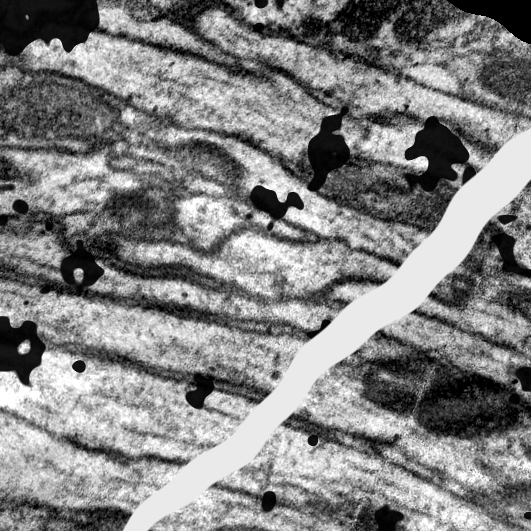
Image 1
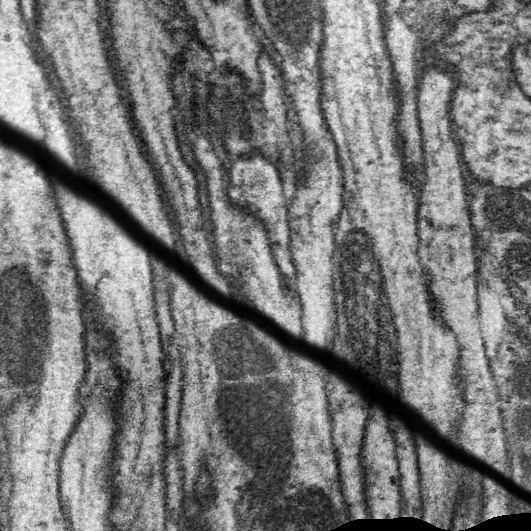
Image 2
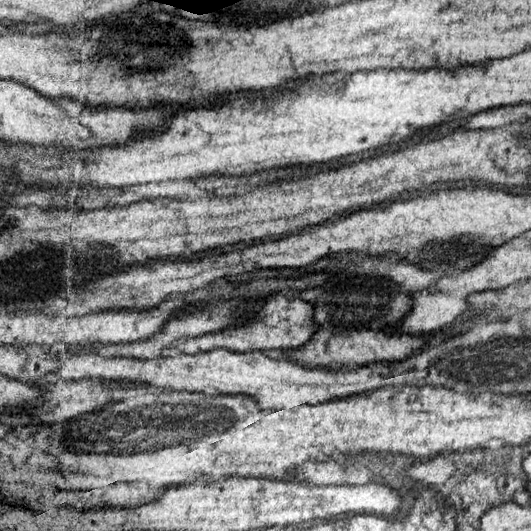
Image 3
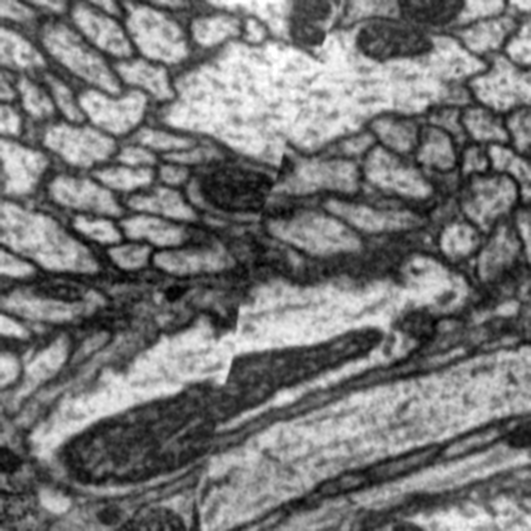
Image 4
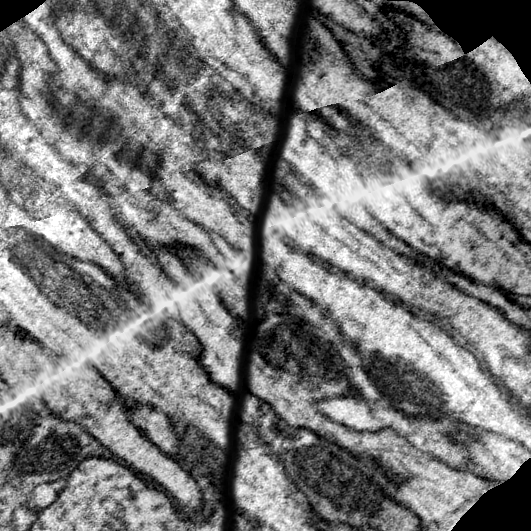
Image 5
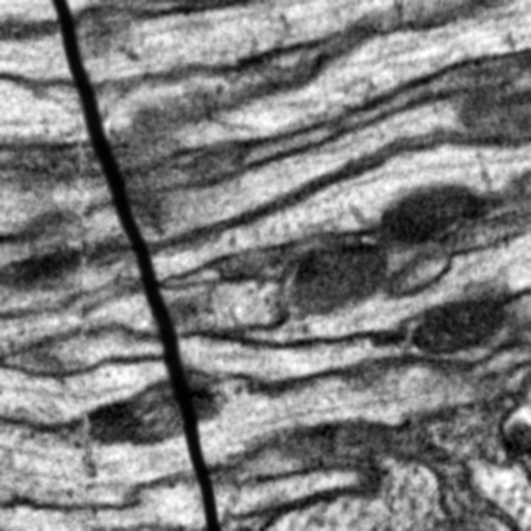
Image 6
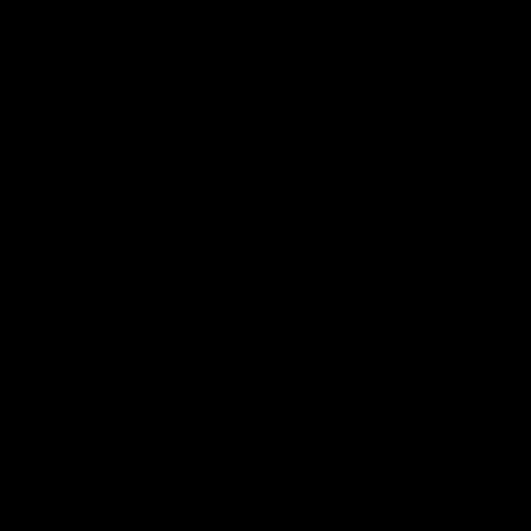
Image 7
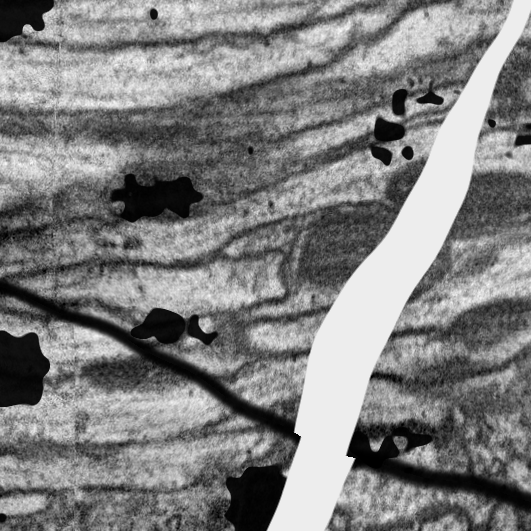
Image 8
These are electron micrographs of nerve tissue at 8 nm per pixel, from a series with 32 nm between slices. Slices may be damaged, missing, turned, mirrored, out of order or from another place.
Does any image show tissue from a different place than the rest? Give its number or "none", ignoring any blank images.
4

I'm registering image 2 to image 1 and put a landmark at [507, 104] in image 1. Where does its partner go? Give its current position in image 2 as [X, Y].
[502, 384]

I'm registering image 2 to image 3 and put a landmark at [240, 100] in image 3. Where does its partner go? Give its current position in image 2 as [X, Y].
[66, 216]

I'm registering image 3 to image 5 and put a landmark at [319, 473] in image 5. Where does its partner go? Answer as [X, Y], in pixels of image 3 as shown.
[481, 367]

